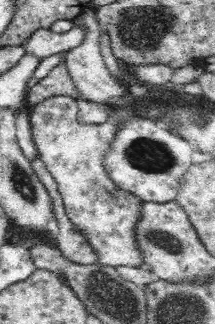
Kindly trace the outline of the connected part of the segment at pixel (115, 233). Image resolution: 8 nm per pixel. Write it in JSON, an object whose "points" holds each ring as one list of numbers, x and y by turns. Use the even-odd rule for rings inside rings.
{"points":[[52,96,37,103,31,109,29,123,37,153,46,169,52,174,53,180,57,183,57,191,60,192,65,214,70,218,73,228,79,231,87,239,87,243,94,248,97,263,112,267,148,268,146,260,144,260,144,254,142,254,142,250,136,242,136,232,134,232,134,227,142,218,143,201,136,194,118,188,103,166,106,151,110,149,110,143,116,139,116,131,120,129,118,123,124,123,132,117,139,116,138,110,134,106,115,107,104,123,84,124,77,120,78,103,76,101,76,98,68,96]]}

